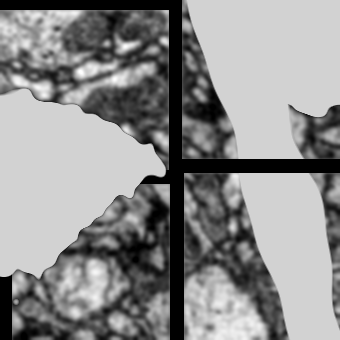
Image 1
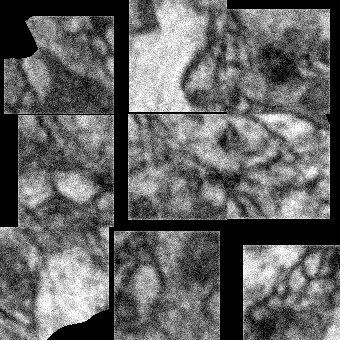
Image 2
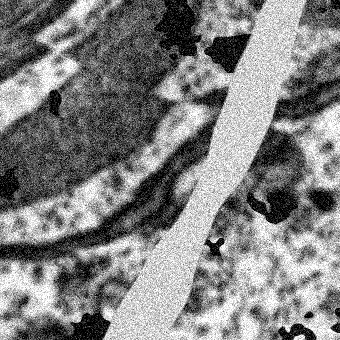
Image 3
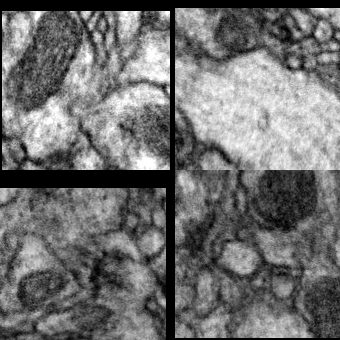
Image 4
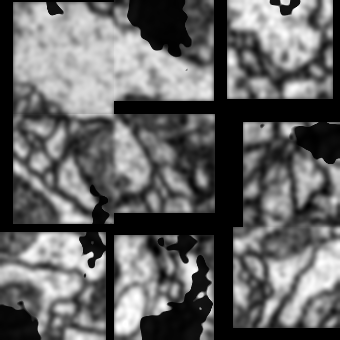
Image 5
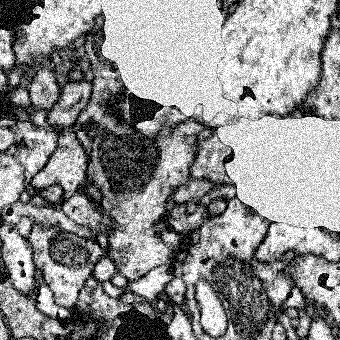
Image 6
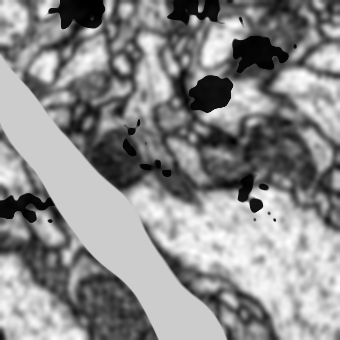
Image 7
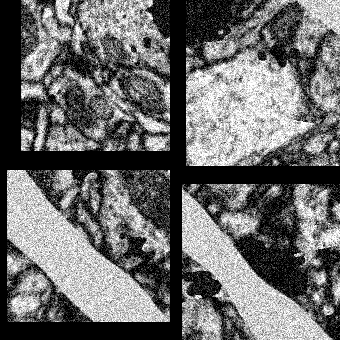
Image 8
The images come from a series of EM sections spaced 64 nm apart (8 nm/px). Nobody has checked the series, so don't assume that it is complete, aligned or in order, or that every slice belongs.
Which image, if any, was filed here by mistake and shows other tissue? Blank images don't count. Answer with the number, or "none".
3

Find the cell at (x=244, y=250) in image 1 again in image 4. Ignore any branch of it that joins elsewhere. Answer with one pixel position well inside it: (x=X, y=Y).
(x=211, y=167)

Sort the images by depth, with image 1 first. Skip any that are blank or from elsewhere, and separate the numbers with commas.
1, 8, 2, 4, 6, 7, 5

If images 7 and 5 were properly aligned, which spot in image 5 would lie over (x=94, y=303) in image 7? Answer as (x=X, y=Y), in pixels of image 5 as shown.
(x=193, y=23)

